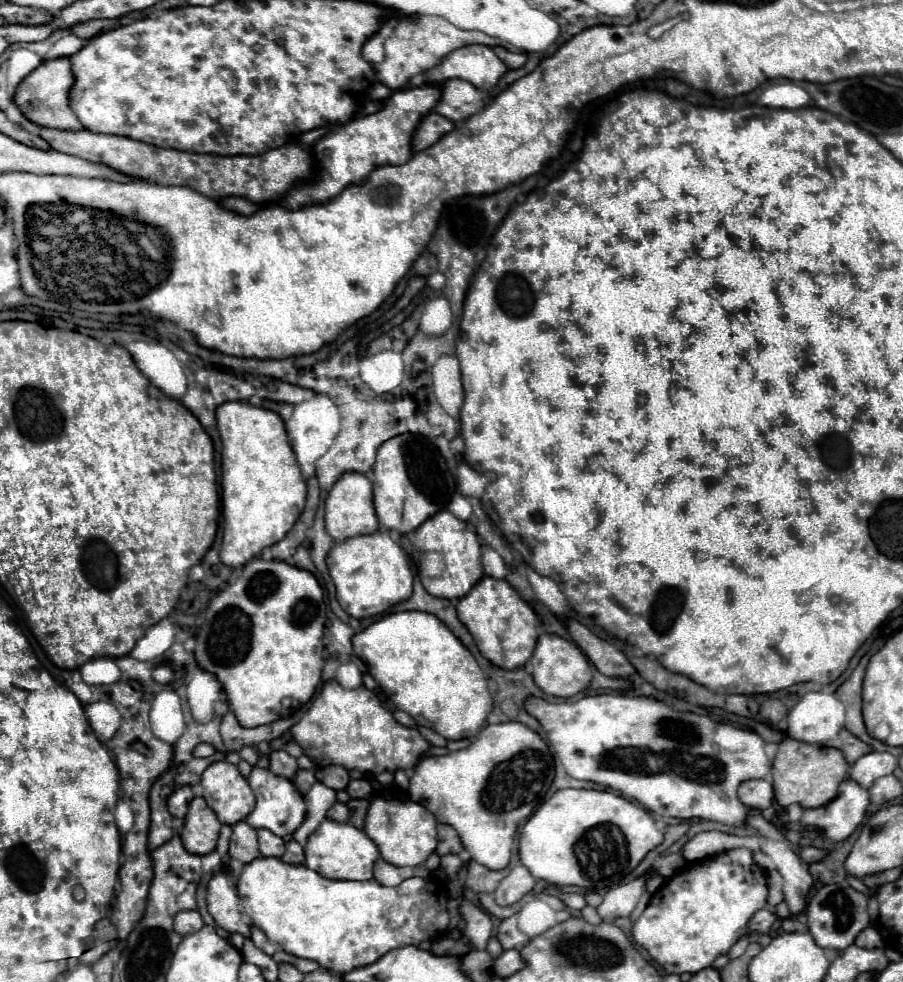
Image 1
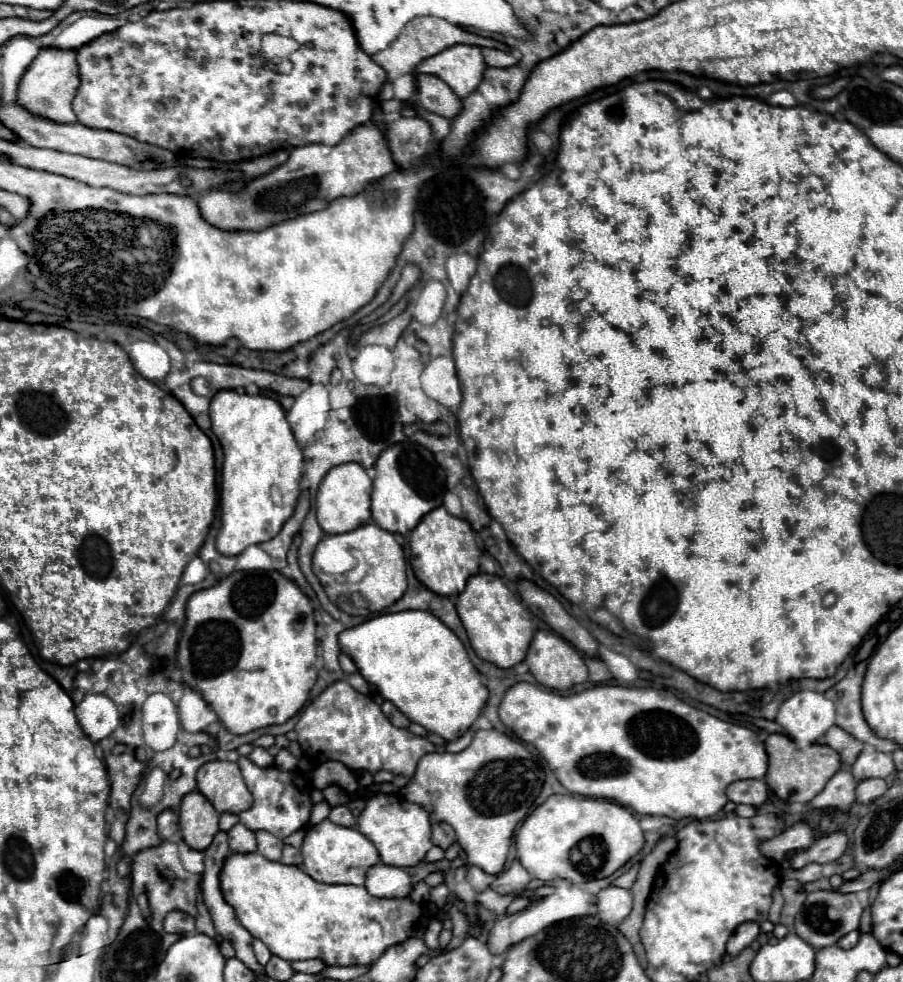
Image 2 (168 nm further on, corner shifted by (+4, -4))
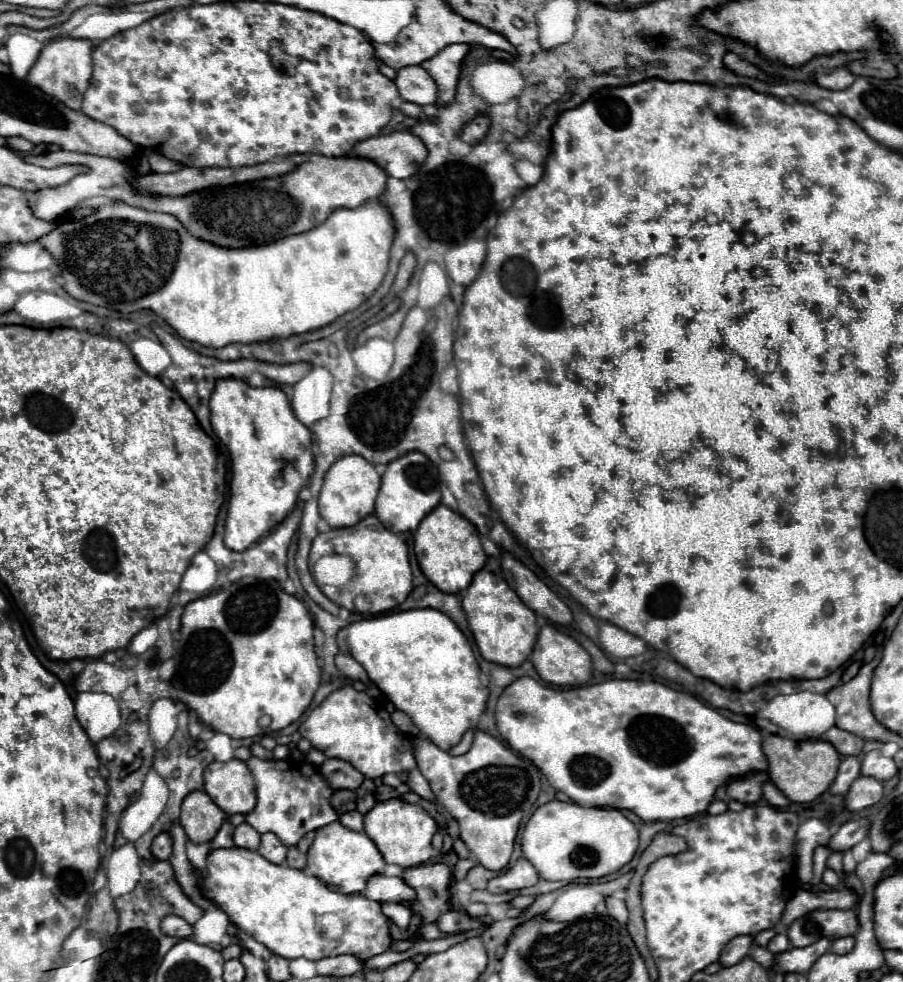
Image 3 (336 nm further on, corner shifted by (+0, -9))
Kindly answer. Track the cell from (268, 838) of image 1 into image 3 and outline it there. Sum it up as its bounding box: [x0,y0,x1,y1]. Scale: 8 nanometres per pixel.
[259,833,287,863]

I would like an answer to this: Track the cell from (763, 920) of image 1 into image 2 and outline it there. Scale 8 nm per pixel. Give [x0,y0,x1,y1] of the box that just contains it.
[727,922,759,956]

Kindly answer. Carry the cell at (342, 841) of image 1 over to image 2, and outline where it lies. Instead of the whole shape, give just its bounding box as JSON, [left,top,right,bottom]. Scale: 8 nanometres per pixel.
[303,820,379,884]

